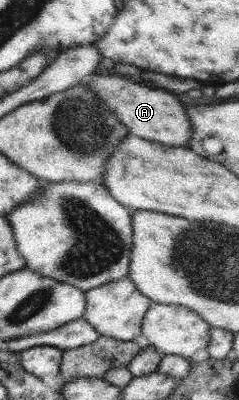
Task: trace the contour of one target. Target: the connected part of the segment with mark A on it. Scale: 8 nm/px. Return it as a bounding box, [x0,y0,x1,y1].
[83,73,193,148]

